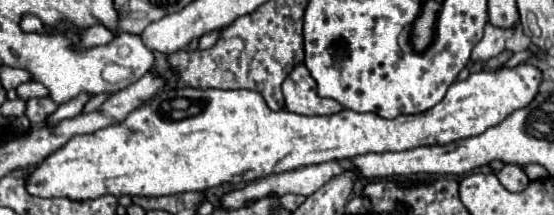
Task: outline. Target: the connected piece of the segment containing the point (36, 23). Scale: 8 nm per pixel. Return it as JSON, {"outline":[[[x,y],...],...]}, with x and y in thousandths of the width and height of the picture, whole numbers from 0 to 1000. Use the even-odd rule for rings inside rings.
{"outline":[[[42,74],[38,130],[42,130],[45,149],[78,149],[78,140],[81,140],[81,121],[74,112],[74,93],[63,84],[63,74]]]}

